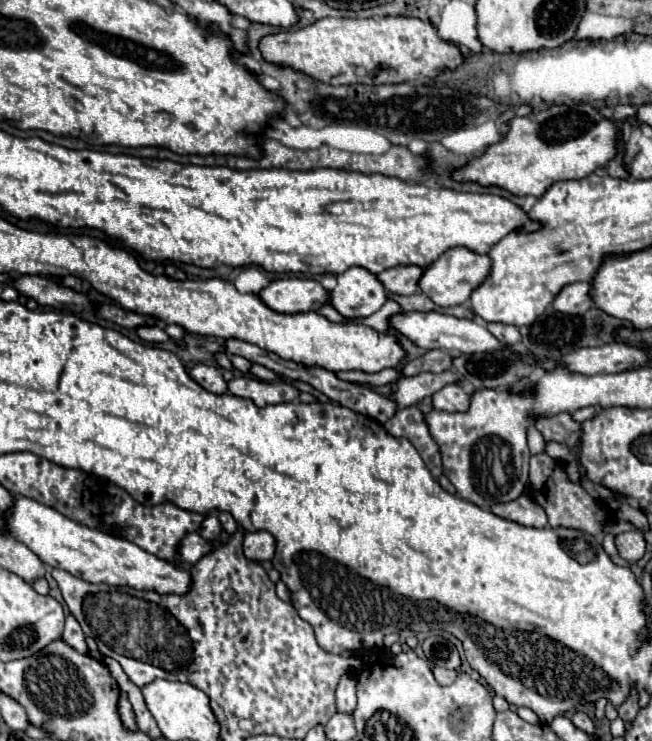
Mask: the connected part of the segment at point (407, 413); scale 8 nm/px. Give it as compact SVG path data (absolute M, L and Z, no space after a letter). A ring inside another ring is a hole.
M418 406L398 410L390 420L386 420L384 428L388 430L388 434L392 434L396 438L410 440L414 444L414 448L418 450L418 454L422 456L422 460L424 460L426 468L430 470L430 474L436 480L442 476L440 448L434 442L434 438L430 436L426 416Z

